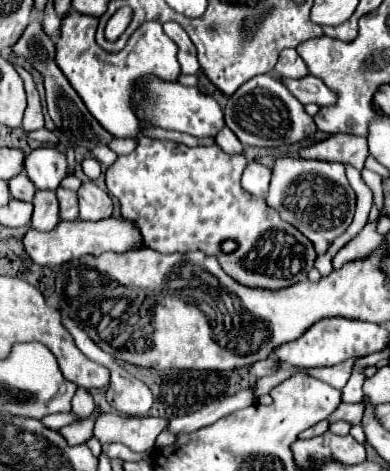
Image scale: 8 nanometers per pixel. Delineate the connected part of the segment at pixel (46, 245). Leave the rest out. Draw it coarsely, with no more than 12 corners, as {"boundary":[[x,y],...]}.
{"boundary":[[125,219],[61,221],[29,229],[27,257],[59,267],[87,253],[129,251],[143,243]]}

